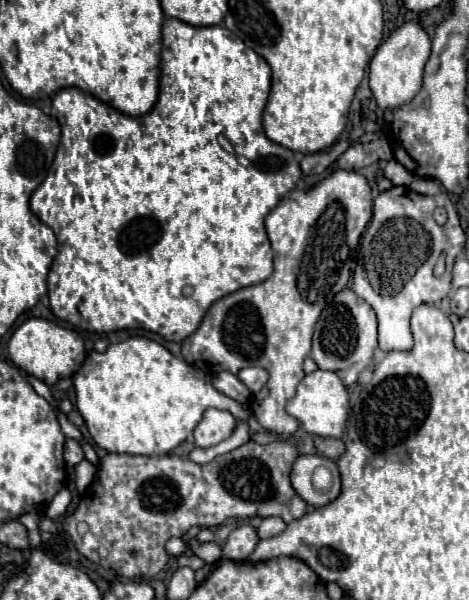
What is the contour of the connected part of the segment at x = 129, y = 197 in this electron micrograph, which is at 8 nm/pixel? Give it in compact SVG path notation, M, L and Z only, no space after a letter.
M166 18L162 26L162 76L159 77L159 95L154 108L138 118L126 116L92 94L78 88L62 88L52 100L51 116L60 122L62 136L56 150L54 166L44 182L30 198L32 212L54 230L58 240L58 254L48 272L48 296L54 316L66 320L88 332L114 330L148 330L160 334L166 342L182 342L202 322L206 310L222 296L240 288L260 284L272 276L272 248L266 236L264 218L268 212L302 180L302 170L296 154L270 138L262 130L262 112L270 94L270 66L254 50L250 50L236 34L224 26L196 28L178 18Z

